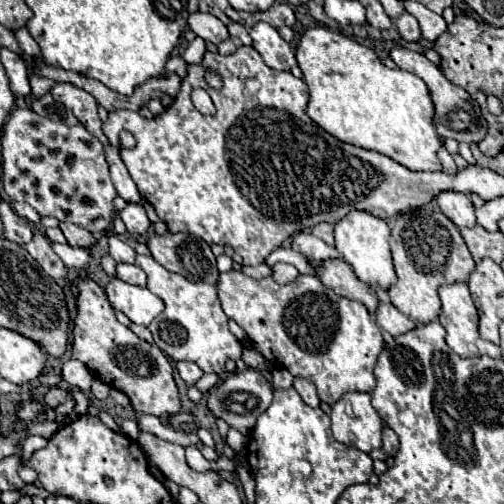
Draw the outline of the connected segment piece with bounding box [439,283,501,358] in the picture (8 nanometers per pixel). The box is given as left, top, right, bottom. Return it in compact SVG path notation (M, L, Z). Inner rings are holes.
M455 283L439 289L443 311L439 323L447 331L447 345L461 357L489 355L501 358L501 349L479 337L479 315L465 283Z

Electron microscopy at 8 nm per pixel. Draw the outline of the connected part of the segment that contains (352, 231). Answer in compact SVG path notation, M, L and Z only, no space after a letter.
M349 213L349 217L335 223L335 247L359 281L385 291L395 285L397 277L389 251L389 225L383 219L377 219L371 213Z

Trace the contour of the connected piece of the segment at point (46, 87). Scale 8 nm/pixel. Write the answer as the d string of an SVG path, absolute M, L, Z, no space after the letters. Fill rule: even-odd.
M31 77L31 89L33 89L33 95L35 97L43 97L45 93L51 91L51 87L55 85L55 81L49 81L45 77Z

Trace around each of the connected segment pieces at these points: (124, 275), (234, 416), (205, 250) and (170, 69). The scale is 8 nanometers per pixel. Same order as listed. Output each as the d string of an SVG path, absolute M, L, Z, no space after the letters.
M117 263L117 279L131 285L141 285L141 287L145 287L147 283L145 273L137 265L129 265L129 263Z
M245 369L241 373L229 375L219 387L209 391L209 409L217 419L225 419L231 427L239 429L243 435L249 435L253 431L253 425L257 423L257 417L269 409L273 401L273 385L255 369Z
M167 231L165 235L151 235L147 239L147 247L151 257L167 271L179 273L191 283L217 285L217 261L203 239L189 233Z
M171 55L171 59L165 65L165 75L169 75L169 73L177 73L179 77L185 77L187 75L187 65L185 65L183 57Z

